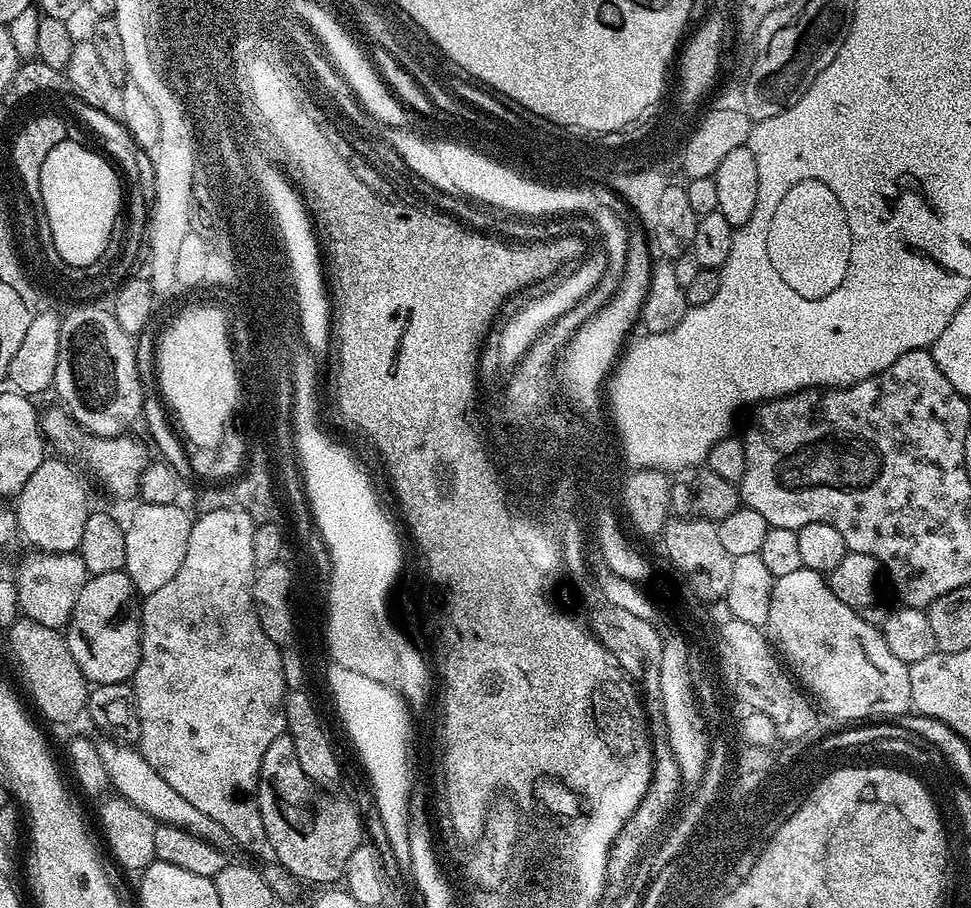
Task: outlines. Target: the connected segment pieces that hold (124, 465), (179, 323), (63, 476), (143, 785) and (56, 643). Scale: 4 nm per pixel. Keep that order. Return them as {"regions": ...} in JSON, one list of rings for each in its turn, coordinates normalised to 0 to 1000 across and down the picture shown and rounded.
{"regions":[[[[57,448],[44,450],[41,460],[41,471],[45,475],[46,486],[53,492],[55,489],[62,497],[59,499],[65,500],[75,508],[83,507],[91,514],[90,523],[92,525],[95,523],[113,545],[139,547],[148,517],[154,510],[151,496],[136,481],[136,478],[97,480],[95,477],[87,475],[65,448]]],[[[206,335],[203,339],[194,339],[191,344],[183,345],[170,359],[169,367],[164,367],[161,384],[163,431],[175,450],[188,483],[198,493],[223,494],[232,485],[229,474],[236,464],[233,456],[241,453],[244,444],[242,433],[246,428],[246,412],[243,410],[240,389],[236,349],[233,346],[231,349],[229,340],[217,339],[214,335]]],[[[45,506],[43,513],[39,513],[35,522],[31,522],[21,545],[15,547],[16,580],[20,589],[26,590],[34,599],[34,605],[42,608],[77,609],[84,597],[84,583],[89,580],[93,563],[91,542],[87,539],[88,525],[82,525],[69,506],[58,506],[62,507]]],[[[110,813],[100,814],[98,818],[101,835],[105,835],[105,844],[109,844],[111,862],[118,876],[130,879],[130,883],[138,883],[138,888],[142,888],[142,892],[147,895],[154,896],[162,909],[174,907],[186,912],[192,914],[192,919],[200,919],[200,923],[208,923],[216,932],[228,936],[240,933],[233,910],[220,905],[220,901],[215,901],[197,883],[192,883],[192,879],[187,879],[187,874],[183,874],[179,866],[175,866],[175,861],[171,861],[171,857],[167,857],[167,852],[163,852],[163,848],[159,848],[159,844],[154,844],[154,839],[150,839],[150,835],[137,820],[124,819]]],[[[22,677],[7,692],[6,700],[8,714],[21,735],[21,744],[38,782],[54,797],[70,797],[85,790],[91,778],[93,751],[84,742],[80,729],[76,729],[67,697]]]]}

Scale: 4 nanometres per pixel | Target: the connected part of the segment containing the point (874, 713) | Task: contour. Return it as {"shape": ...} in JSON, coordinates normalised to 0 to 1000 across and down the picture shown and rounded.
{"shape":[[[826,624],[815,632],[805,632],[796,638],[793,681],[789,696],[816,744],[840,771],[844,770],[863,792],[880,793],[875,795],[906,795],[911,791],[919,791],[915,789],[927,789],[939,780],[935,732],[921,725],[921,719],[917,711],[912,711],[905,691],[894,688],[888,683],[883,671],[859,659],[853,648],[852,638],[846,631]]]}

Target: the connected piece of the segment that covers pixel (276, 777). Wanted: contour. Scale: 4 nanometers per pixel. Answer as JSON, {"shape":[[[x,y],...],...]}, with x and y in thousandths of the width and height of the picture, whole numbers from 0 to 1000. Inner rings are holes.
{"shape":[[[295,808],[282,813],[282,817],[278,817],[278,822],[274,822],[274,830],[270,830],[270,844],[268,845],[268,859],[264,862],[264,882],[268,889],[270,896],[270,910],[274,910],[274,923],[276,924],[276,934],[281,938],[283,950],[289,952],[295,959],[301,964],[306,970],[314,969],[317,974],[334,974],[330,976],[342,976],[345,969],[349,970],[354,964],[354,955],[356,949],[360,949],[360,941],[365,941],[365,936],[369,936],[371,930],[376,928],[377,917],[375,905],[373,904],[368,887],[361,880],[349,881],[346,877],[341,877],[341,871],[335,870],[331,865],[325,863],[311,848],[311,844],[307,844],[307,830],[303,830],[303,817]]]}

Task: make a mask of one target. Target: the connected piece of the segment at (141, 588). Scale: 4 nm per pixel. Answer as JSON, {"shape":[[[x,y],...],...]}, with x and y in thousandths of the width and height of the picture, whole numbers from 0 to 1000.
{"shape":[[[144,553],[141,556],[141,559],[136,564],[136,569],[130,573],[128,584],[128,591],[130,593],[128,629],[138,641],[141,653],[151,654],[164,650],[166,645],[171,645],[171,641],[175,641],[175,637],[179,637],[179,632],[183,632],[183,628],[187,623],[187,615],[192,615],[192,597],[196,597],[199,569],[194,568],[193,562],[185,559],[184,554],[154,556]]]}

